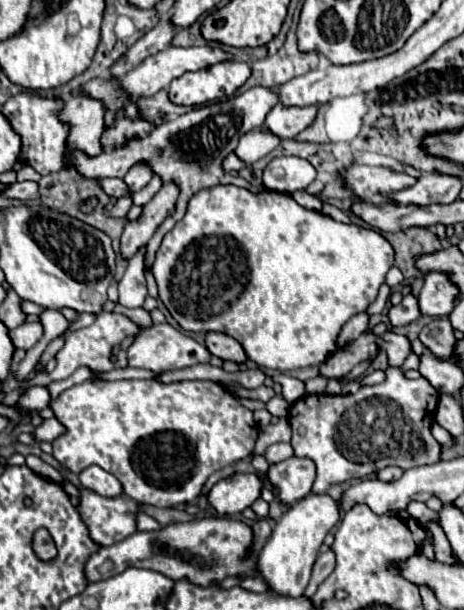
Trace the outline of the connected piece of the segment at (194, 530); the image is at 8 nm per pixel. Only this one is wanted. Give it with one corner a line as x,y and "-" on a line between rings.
210,516
190,522
172,522
154,532
136,532
124,542
104,546
86,562
86,578
98,582
124,572
128,566
136,566
162,572
172,580
188,580
196,586
208,588
220,584
228,576
240,580
246,576
260,576
256,564
258,556
254,552
252,528
242,520

